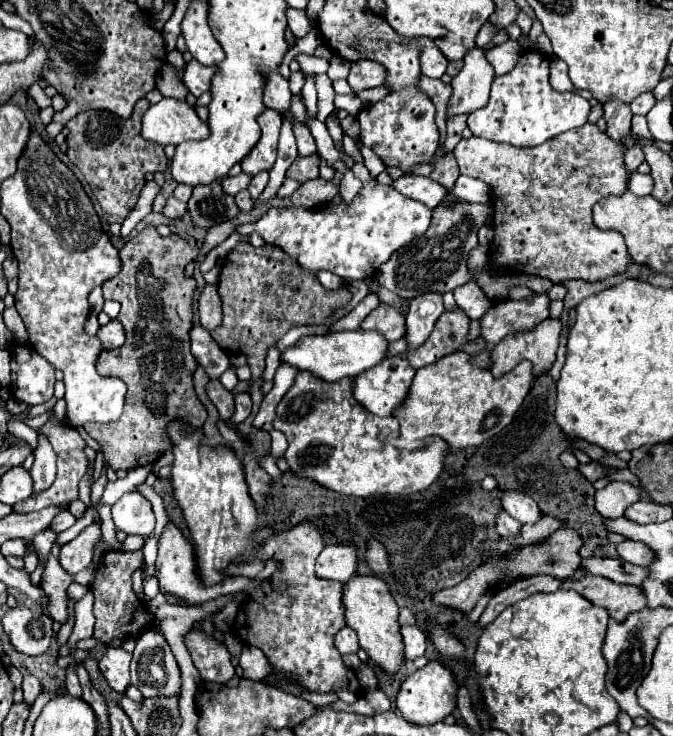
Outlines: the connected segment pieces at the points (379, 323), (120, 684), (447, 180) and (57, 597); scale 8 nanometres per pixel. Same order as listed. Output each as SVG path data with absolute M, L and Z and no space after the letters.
M380 305L378 309L374 309L362 323L360 323L360 329L368 331L378 331L386 337L386 341L396 341L400 337L404 337L404 331L406 331L406 319L400 311L396 311L394 307L390 305Z
M108 647L106 655L98 663L100 673L104 675L108 687L112 687L116 693L124 695L126 687L130 685L130 653L124 649Z
M446 153L436 165L434 165L434 171L430 173L430 179L434 179L436 183L444 185L446 189L450 189L454 185L454 181L458 179L460 171L458 171L458 165L456 165L456 159L452 153Z
M50 553L46 563L44 563L44 572L41 577L40 585L44 589L44 593L50 597L50 613L54 617L54 621L58 623L64 623L68 621L70 613L68 613L68 597L67 589L70 583L72 583L72 575L62 571L58 559Z

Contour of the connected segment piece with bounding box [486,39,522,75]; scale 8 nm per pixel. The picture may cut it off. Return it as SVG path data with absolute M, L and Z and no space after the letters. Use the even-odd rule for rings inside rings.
M508 39L508 41L504 41L502 45L492 47L492 49L486 53L486 57L488 57L488 59L494 59L494 65L498 67L496 73L498 73L498 75L504 75L504 73L508 73L508 71L514 69L520 53L522 53L520 45L518 45L516 41L510 41L510 39Z

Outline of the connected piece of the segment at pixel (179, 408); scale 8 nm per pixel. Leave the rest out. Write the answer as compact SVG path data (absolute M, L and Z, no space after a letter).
M148 225L148 227L144 227L136 237L132 237L132 239L126 241L126 245L120 249L120 259L122 259L122 271L120 271L114 279L108 279L108 281L102 285L102 291L104 291L104 299L112 299L112 301L118 301L118 303L122 305L120 315L118 315L118 321L120 321L120 323L124 325L124 329L126 329L126 343L124 343L120 349L102 351L100 357L98 357L96 369L98 369L98 373L102 373L104 377L118 377L118 379L122 379L122 381L126 383L128 393L126 393L126 401L124 401L124 413L120 415L120 419L118 419L116 423L90 423L90 425L84 427L84 429L86 429L86 433L88 433L90 437L94 437L94 439L102 445L102 451L104 451L104 455L108 457L108 463L110 463L110 467L112 467L114 471L120 471L120 469L128 471L128 469L134 469L134 467L140 467L140 465L152 465L162 453L166 453L166 451L172 449L172 443L170 443L172 439L170 439L170 435L168 435L168 425L170 425L170 421L182 419L182 423L186 423L186 425L198 429L198 427L204 425L208 413L206 413L206 407L204 407L204 405L200 403L200 399L196 397L196 391L194 391L194 385L192 385L192 373L194 373L194 369L196 369L198 363L196 363L194 355L190 353L190 337L188 337L188 333L190 333L190 329L192 329L192 295L194 295L194 289L196 289L196 281L194 281L194 279L188 279L188 277L184 275L184 267L186 267L192 259L196 259L196 251L194 251L180 235L160 237L158 231L156 231L156 227L154 227L154 225Z

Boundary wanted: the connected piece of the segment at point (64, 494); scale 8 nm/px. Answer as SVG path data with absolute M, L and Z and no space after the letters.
M60 451L56 463L58 463L58 473L52 487L14 505L16 513L40 511L50 505L62 505L78 499L78 483L88 463L84 451Z

